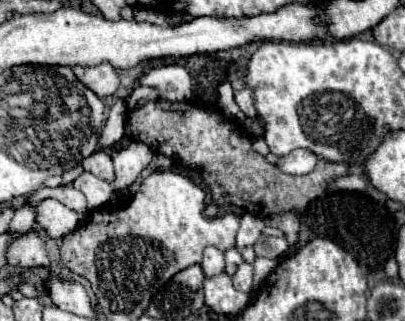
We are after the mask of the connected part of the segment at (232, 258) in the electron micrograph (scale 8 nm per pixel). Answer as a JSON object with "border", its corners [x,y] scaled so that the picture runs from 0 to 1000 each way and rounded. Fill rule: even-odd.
{"border":[[[583,773],[558,779],[558,785],[553,785],[553,804],[558,804],[558,841],[553,841],[553,847],[558,847],[563,860],[573,860],[573,854],[583,847],[583,835],[602,816],[598,798],[593,798],[593,785],[588,785]]]}

